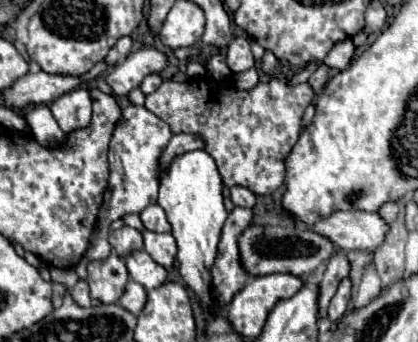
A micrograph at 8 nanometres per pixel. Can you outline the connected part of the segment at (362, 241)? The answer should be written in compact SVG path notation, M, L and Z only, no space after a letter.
M350 209L318 219L312 229L340 249L374 251L384 241L388 225L378 213Z

